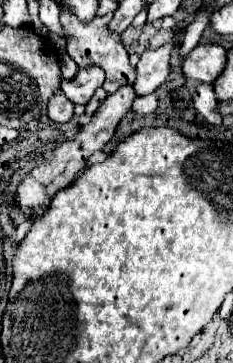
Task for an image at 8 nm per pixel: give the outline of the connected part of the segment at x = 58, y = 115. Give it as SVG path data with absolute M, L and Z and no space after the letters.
M58 90L50 102L48 102L48 118L52 122L58 122L58 124L64 124L68 122L70 118L74 116L74 104L68 102L68 98L64 98L64 94Z

